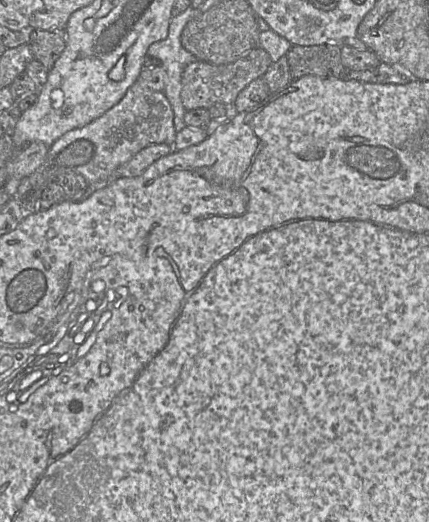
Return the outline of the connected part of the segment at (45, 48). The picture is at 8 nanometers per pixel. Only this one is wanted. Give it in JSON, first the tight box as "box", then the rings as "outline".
{"box":[27,30,66,71],"outline":[[[29,30],[27,44],[34,59],[50,71],[66,47],[66,30]]]}

